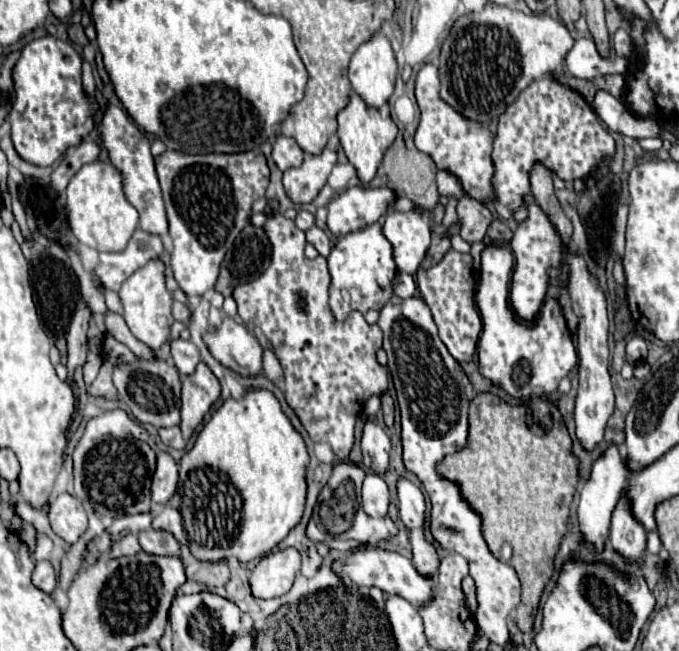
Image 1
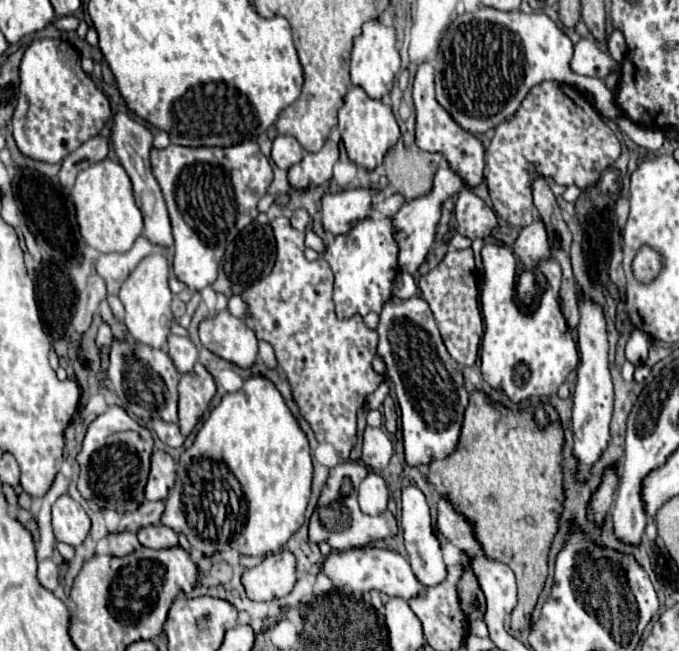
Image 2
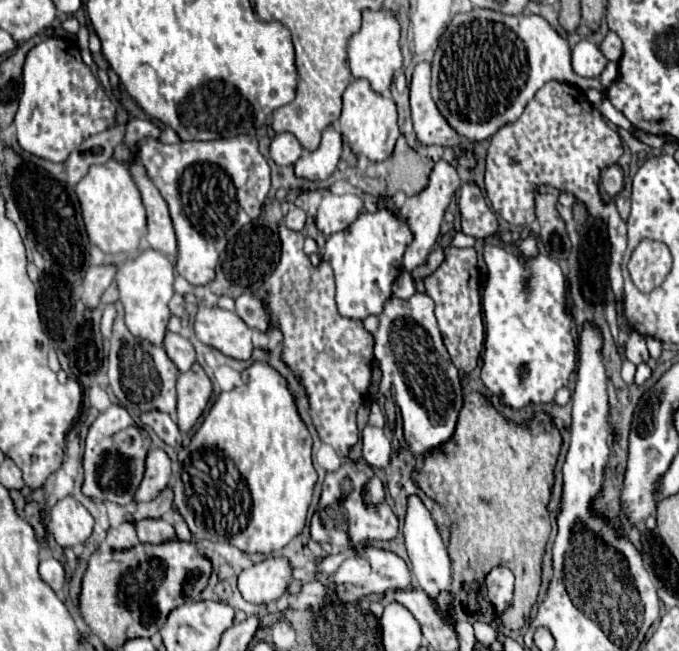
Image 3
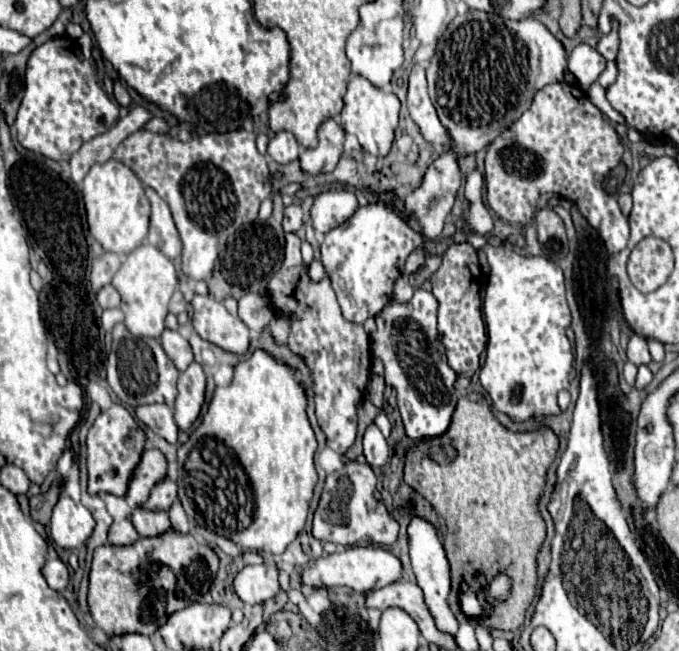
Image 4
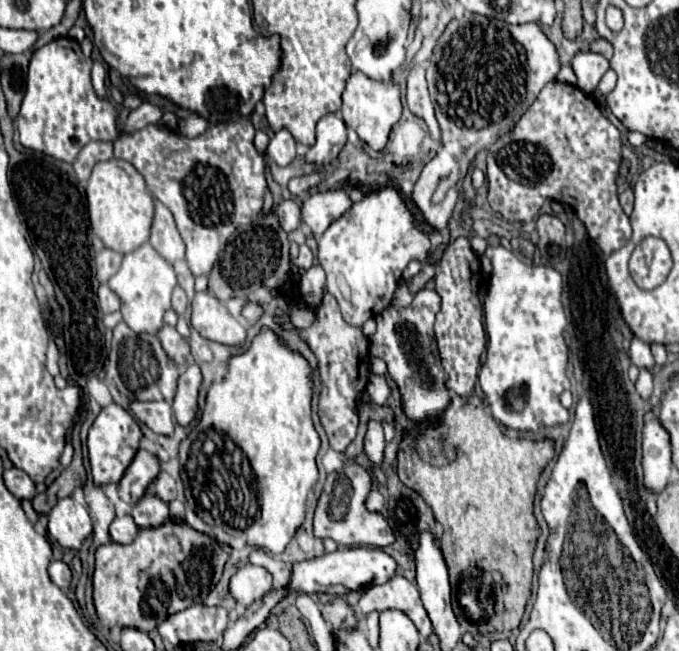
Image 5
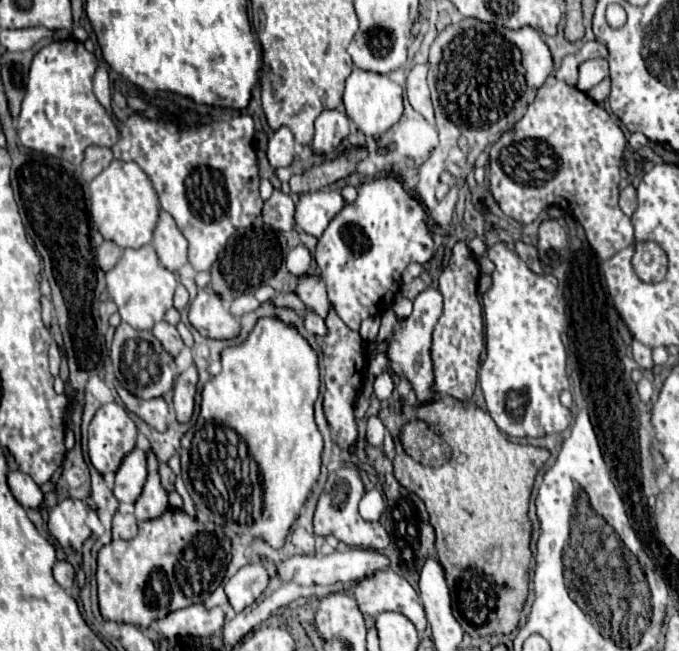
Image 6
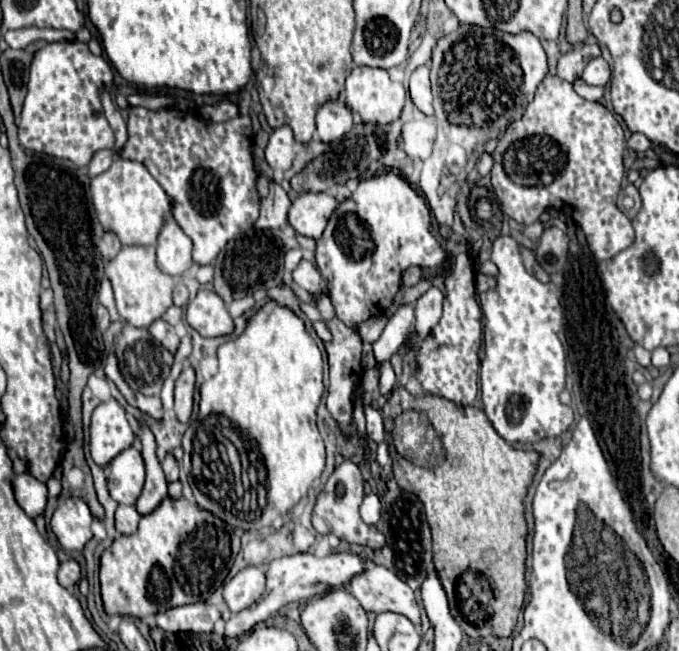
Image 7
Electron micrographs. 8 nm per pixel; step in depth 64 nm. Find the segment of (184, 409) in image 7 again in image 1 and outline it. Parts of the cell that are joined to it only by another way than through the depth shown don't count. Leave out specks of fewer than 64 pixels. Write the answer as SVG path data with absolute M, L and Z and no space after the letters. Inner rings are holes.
M200 362L196 372L182 380L182 436L188 440L196 426L204 420L206 412L220 398L220 382L212 370Z

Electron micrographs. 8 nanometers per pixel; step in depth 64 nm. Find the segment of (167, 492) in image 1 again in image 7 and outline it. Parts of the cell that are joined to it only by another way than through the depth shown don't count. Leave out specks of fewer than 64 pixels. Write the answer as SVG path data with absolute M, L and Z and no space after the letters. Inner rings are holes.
M128 448L110 462L108 488L118 504L134 506L144 486L144 460L140 450Z

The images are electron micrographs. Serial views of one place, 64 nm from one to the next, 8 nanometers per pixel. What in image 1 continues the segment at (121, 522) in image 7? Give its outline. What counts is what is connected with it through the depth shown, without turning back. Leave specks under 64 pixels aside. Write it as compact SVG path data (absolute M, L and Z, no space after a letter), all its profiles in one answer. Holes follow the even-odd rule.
M132 534L132 536L126 536L122 538L120 542L116 542L110 550L110 558L122 558L122 556L134 556L136 552L140 552L140 544L138 544L138 538Z

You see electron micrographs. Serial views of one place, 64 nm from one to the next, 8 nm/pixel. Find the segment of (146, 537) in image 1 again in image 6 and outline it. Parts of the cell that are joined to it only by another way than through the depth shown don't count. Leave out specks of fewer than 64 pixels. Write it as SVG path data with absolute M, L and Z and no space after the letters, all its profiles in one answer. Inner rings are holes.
M152 452L148 454L148 468L150 468L150 472L148 472L146 486L140 494L140 498L136 500L136 510L134 510L134 516L138 522L154 520L156 516L162 516L168 510L168 494L160 486L158 462Z

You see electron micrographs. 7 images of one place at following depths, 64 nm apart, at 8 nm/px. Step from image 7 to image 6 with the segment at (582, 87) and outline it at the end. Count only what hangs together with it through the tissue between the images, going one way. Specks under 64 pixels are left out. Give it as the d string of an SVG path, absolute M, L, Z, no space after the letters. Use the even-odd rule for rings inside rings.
M606 76L598 86L594 86L592 90L588 90L586 92L592 100L596 100L598 104L602 104L606 98L608 98L608 94L610 94L610 76Z

